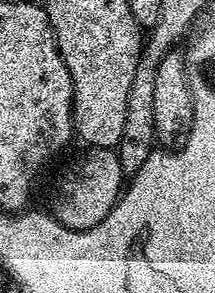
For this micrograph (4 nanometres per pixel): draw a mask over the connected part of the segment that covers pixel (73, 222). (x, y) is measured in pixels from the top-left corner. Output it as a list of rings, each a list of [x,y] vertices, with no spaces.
[[[91,147],[60,184],[54,216],[71,230],[89,230],[113,208],[124,186],[119,153],[111,147]]]

